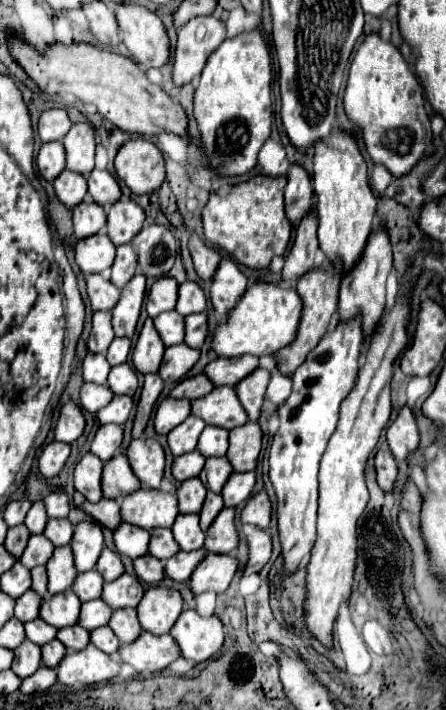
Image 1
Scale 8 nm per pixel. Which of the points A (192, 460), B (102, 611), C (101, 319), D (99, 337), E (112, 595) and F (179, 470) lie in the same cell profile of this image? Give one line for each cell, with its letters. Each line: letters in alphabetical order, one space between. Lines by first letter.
A F
B
C D
E

